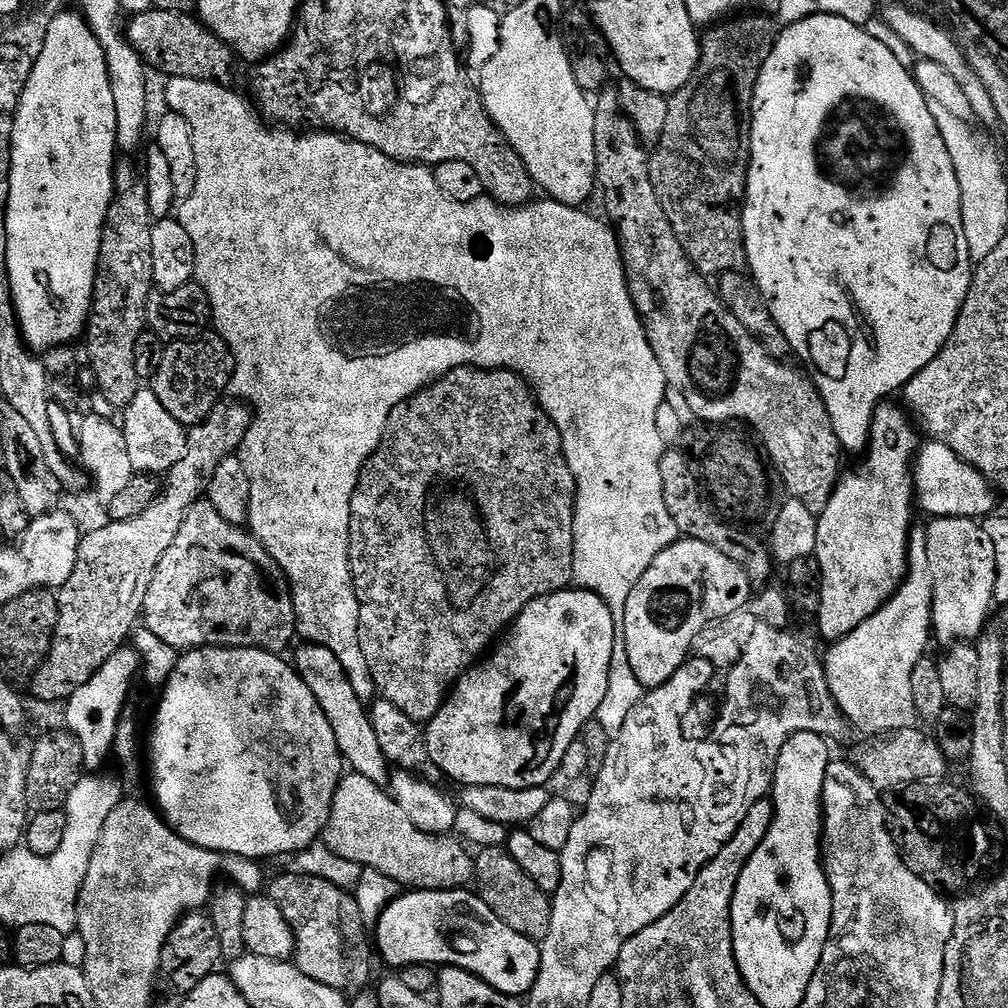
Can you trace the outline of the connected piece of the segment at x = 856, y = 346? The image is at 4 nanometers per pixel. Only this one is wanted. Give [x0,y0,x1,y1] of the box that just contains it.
[744,16,974,453]

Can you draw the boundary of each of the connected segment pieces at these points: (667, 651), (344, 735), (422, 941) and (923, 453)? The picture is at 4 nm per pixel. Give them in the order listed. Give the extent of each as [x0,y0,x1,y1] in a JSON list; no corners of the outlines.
[[622,538,754,690],[294,643,391,787],[374,890,540,997],[914,439,997,518]]

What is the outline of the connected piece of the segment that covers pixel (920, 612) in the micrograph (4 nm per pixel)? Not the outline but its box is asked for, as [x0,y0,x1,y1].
[823,530,934,734]

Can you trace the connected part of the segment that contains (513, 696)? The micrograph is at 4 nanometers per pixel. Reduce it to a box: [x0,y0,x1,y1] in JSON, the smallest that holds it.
[426,591,618,788]

